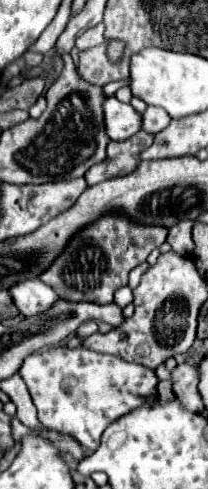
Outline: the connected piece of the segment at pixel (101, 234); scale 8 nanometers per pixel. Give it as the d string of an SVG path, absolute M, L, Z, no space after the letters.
M108 214L94 222L90 228L78 232L68 248L54 260L54 264L40 274L40 280L54 288L62 300L88 300L108 304L114 300L114 292L128 284L128 274L138 264L146 262L154 248L160 248L168 230L156 226L138 226L124 216Z

